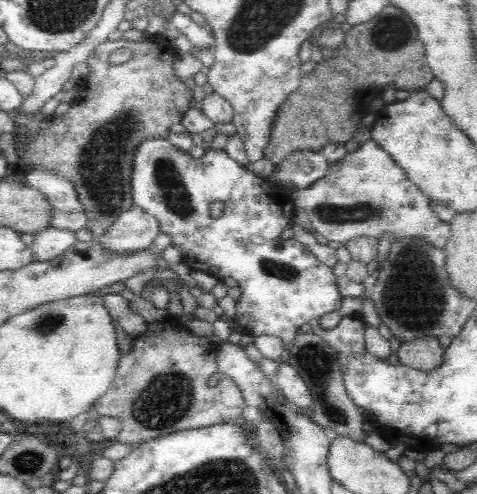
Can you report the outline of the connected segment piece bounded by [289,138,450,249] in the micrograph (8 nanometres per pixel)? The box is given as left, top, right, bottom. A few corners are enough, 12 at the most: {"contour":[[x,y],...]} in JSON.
{"contour":[[372,138],[289,200],[344,246],[450,223]]}

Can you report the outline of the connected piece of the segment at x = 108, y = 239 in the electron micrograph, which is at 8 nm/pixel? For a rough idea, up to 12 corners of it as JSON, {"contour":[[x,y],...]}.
{"contour":[[132,206],[95,240],[121,257],[148,249],[158,221]]}

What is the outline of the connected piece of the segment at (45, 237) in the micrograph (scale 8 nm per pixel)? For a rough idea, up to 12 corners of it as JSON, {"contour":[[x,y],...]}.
{"contour":[[50,227],[34,235],[36,261],[60,256],[76,244],[74,232]]}

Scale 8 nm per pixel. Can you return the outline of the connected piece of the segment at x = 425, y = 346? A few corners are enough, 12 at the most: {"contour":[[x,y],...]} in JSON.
{"contour":[[437,338],[400,346],[399,365],[430,374],[444,364]]}

